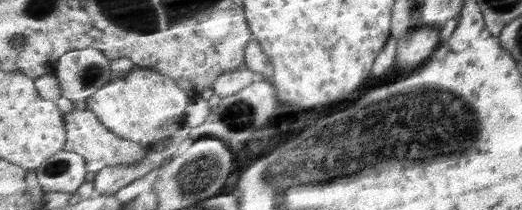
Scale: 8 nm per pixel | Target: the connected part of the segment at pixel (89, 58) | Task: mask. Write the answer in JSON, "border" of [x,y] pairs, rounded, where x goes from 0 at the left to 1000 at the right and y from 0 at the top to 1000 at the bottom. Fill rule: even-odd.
{"border":[[[165,224],[117,262],[102,352],[119,462],[153,500],[215,386],[215,290],[188,229]]]}

